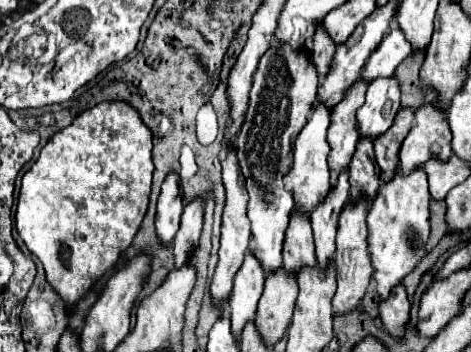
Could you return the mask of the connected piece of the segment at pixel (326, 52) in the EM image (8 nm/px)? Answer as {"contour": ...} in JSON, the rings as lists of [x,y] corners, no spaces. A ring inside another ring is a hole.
{"contour":[[[319,21],[319,23],[315,25],[313,51],[311,51],[311,57],[313,57],[313,61],[315,61],[315,67],[317,67],[317,73],[319,73],[319,75],[325,75],[325,73],[329,71],[333,53],[335,53],[333,39],[329,37],[327,29],[323,27],[323,21]]]}

